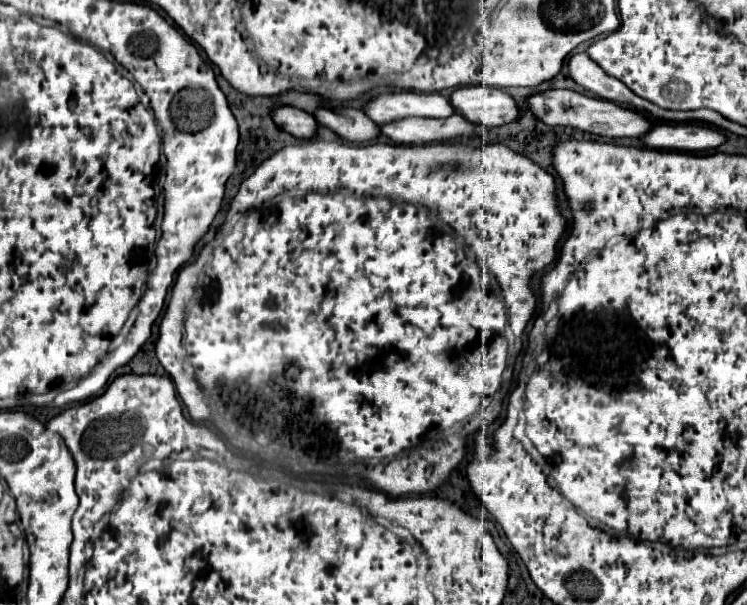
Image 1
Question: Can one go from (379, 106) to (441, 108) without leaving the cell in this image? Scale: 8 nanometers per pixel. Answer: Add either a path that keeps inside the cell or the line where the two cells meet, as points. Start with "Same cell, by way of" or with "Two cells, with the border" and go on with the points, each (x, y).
Same cell, by way of (399, 100)

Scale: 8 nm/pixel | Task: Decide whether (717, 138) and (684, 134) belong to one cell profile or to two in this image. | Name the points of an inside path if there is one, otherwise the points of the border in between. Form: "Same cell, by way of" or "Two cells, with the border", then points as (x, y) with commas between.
Same cell, by way of (684, 135)

